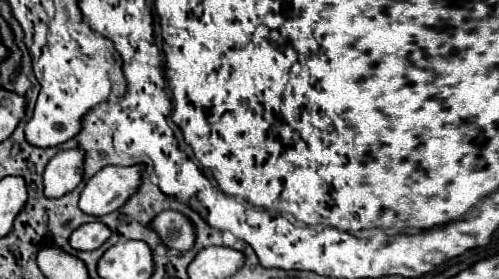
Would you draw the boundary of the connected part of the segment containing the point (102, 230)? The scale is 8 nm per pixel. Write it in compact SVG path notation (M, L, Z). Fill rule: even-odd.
M93 221L93 223L85 223L79 229L75 229L69 241L73 249L91 251L91 249L101 247L109 237L111 237L111 229L101 221Z

